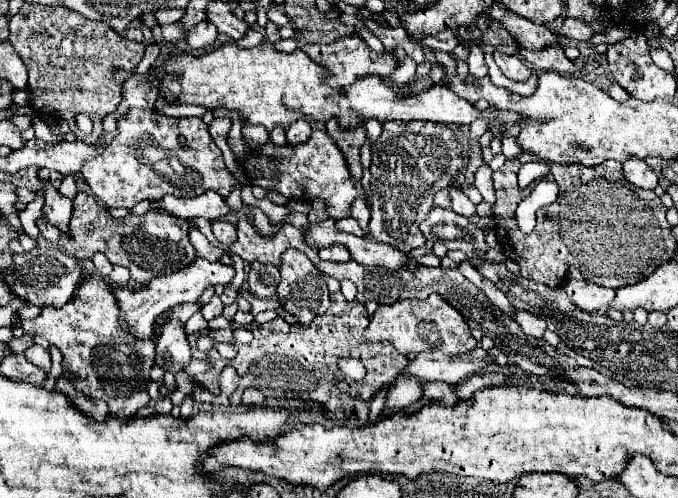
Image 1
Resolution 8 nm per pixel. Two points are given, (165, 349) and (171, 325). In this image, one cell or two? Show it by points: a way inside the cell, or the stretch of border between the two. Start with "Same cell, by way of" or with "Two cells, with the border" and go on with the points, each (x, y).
Same cell, by way of (163, 348)

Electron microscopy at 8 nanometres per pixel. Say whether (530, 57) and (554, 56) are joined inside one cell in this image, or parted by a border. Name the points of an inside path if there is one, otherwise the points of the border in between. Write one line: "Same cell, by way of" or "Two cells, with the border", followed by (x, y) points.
Same cell, by way of (542, 62)

